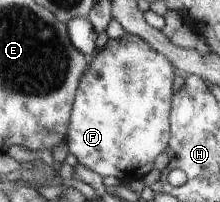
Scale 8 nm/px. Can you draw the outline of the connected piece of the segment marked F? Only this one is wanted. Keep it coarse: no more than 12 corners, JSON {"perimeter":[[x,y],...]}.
{"perimeter":[[132,34],[79,81],[69,153],[142,179],[167,149],[174,65]]}

